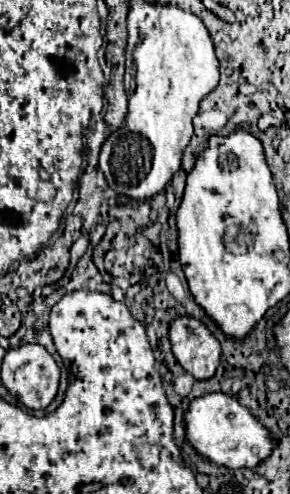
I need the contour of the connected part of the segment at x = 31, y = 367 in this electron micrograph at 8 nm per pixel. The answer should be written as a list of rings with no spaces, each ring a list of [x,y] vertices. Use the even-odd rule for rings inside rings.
[[[22,345],[18,349],[10,349],[2,363],[2,383],[12,397],[16,397],[28,409],[46,409],[56,393],[58,393],[60,369],[54,357],[42,345]]]

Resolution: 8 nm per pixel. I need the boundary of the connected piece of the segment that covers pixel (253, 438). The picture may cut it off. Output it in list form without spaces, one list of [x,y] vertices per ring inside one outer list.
[[[208,393],[204,397],[192,399],[184,413],[184,425],[188,443],[212,463],[228,469],[256,467],[274,449],[270,431],[264,429],[246,407],[226,393]]]

